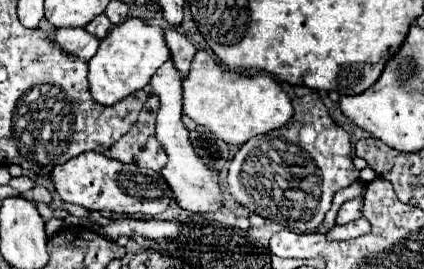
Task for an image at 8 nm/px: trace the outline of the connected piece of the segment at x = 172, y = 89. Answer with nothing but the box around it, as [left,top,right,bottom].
[150,58,222,212]

